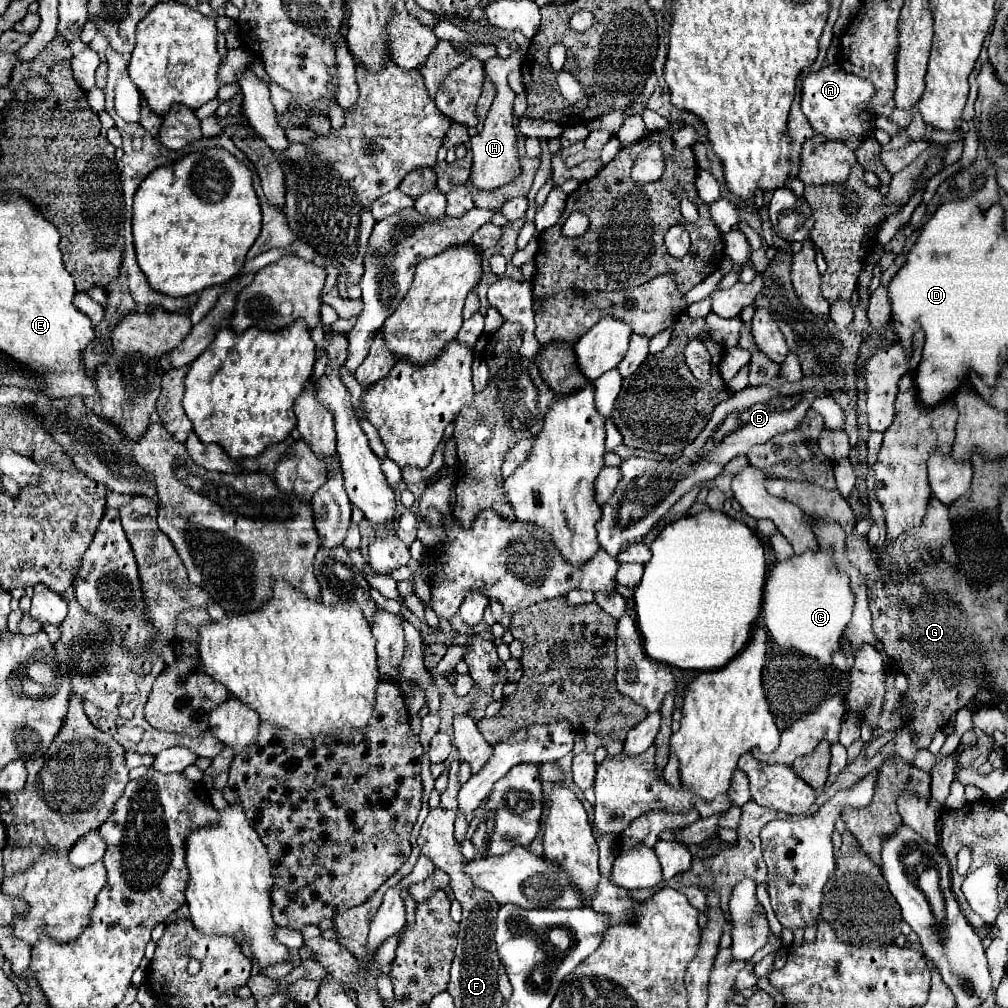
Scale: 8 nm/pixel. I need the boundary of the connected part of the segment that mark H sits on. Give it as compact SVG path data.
M515 50L509 58L493 56L487 62L483 62L485 78L489 78L489 82L493 82L493 86L495 86L495 100L491 104L483 130L479 134L471 136L467 142L473 152L471 182L483 190L499 188L499 186L511 182L519 174L519 156L517 156L517 146L515 146L517 130L515 130L515 116L513 116L513 100L515 100L516 94L507 84L507 74L511 70L517 70L521 66L521 62L523 62L521 50Z

